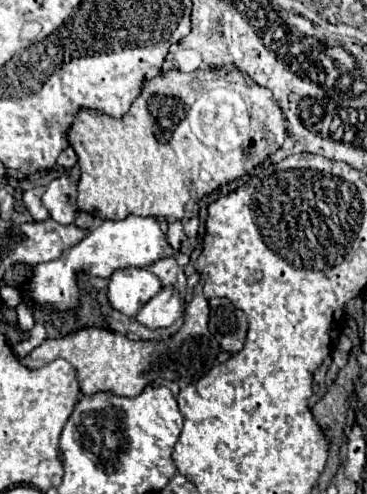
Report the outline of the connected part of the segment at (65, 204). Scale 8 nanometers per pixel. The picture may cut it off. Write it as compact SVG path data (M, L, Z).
M69 177L53 179L43 195L43 205L49 209L51 219L61 225L75 223L77 217L77 183Z

